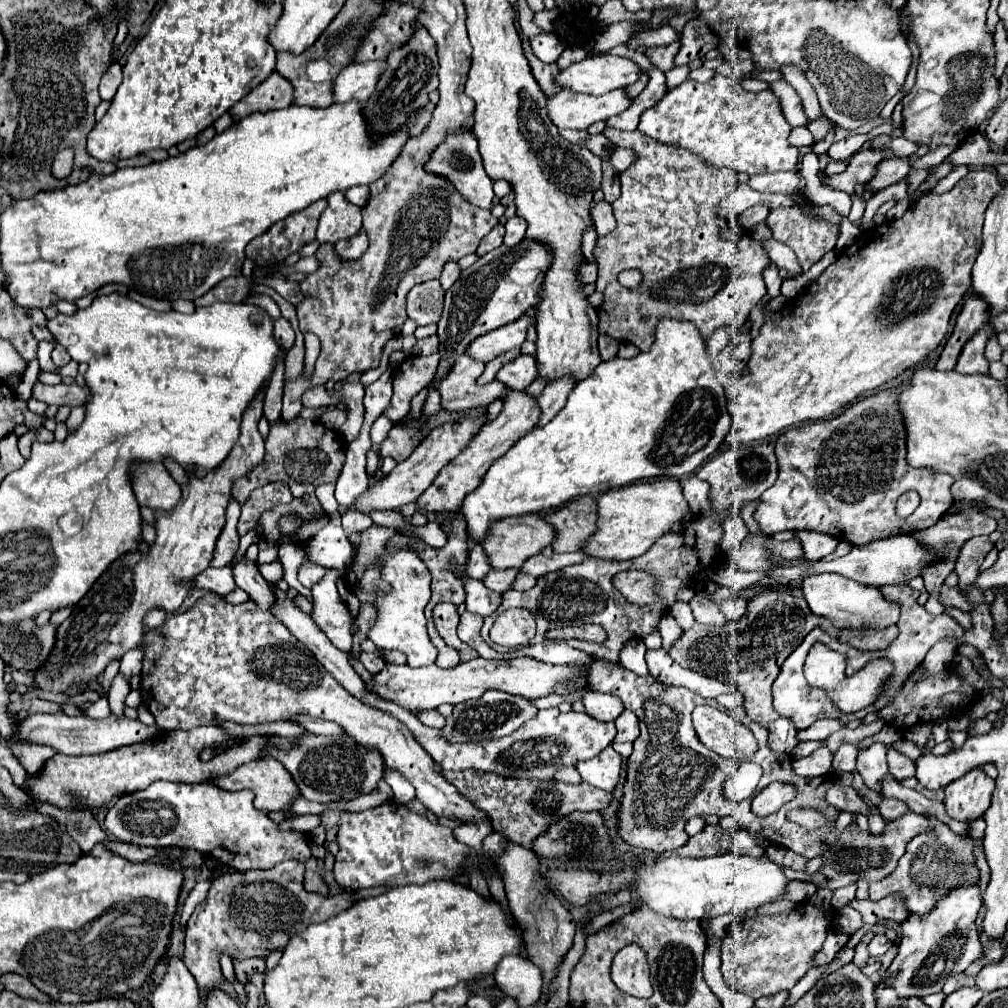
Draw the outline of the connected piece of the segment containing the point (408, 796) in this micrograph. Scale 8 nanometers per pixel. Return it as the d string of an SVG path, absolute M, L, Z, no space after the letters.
M390 769L390 773L386 773L384 779L386 779L386 783L392 787L392 791L394 791L394 799L396 799L396 797L402 797L404 803L408 803L408 801L412 801L412 797L416 797L416 795L414 795L414 787L412 787L412 783L410 783L400 771Z

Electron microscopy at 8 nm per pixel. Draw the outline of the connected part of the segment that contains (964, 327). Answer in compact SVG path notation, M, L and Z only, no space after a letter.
M972 293L964 301L964 307L962 307L960 315L956 317L956 327L954 327L950 339L946 341L946 347L936 363L936 369L952 371L968 337L972 337L978 329L982 329L986 325L986 321L988 321L988 305L984 305L984 301L980 301L980 297L976 297L976 293Z

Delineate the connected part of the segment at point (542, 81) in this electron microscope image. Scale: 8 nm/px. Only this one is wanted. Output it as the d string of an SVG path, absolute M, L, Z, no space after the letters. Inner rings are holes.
M524 39L522 41L522 47L524 47L524 53L526 53L526 57L528 57L528 63L530 63L530 67L532 67L532 75L536 77L536 81L538 81L538 85L542 87L542 91L550 97L550 95L554 95L554 93L558 93L560 89L554 85L554 75L558 73L558 65L556 63L542 63L540 59L536 59L534 55L532 55L532 51L530 51L530 45L528 45L528 39Z

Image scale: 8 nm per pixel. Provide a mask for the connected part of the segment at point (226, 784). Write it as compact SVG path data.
M262 757L260 761L248 761L226 773L224 777L216 777L216 781L206 781L220 785L222 789L252 789L256 799L254 807L260 811L280 811L284 805L292 803L298 797L298 787L292 775L272 757Z

